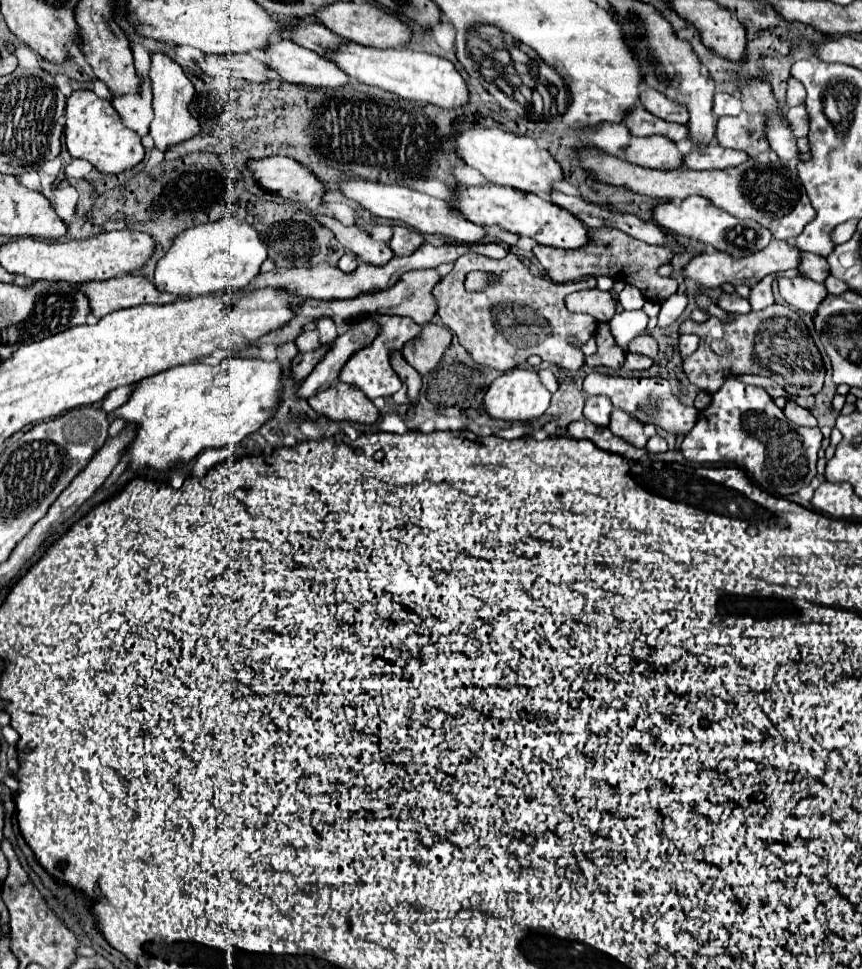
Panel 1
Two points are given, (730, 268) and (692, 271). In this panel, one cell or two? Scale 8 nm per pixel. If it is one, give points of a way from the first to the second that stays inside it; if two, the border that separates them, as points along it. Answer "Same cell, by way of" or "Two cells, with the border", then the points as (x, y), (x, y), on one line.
Same cell, by way of (711, 268)

